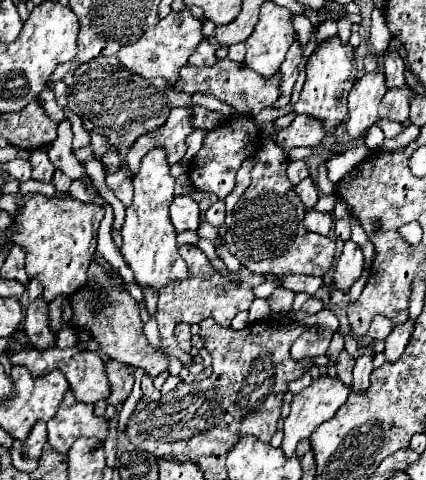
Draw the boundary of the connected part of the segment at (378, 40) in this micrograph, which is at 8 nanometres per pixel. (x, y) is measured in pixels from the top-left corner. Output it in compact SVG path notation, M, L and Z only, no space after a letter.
M375 8L371 16L370 38L368 38L372 52L380 58L384 54L384 48L390 44L390 40L392 40L392 36L386 26L384 11Z

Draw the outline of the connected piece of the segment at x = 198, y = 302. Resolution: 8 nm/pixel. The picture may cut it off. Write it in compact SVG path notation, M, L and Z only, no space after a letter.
M194 244L180 246L180 256L188 264L188 280L170 282L170 284L166 284L164 288L158 290L160 298L158 298L158 308L156 308L156 322L158 322L158 330L160 330L160 338L162 338L162 348L176 348L174 326L178 322L198 324L198 322L202 322L206 318L214 318L222 326L230 326L232 318L238 312L244 312L244 310L250 308L250 304L254 300L252 286L264 282L262 274L252 274L246 268L240 270L240 284L226 282L212 268L212 264L208 262L206 254L198 246L194 246Z

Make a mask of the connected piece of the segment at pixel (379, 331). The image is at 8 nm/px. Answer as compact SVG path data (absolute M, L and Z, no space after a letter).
M376 314L370 322L370 328L368 328L368 336L372 340L384 340L388 336L388 332L392 332L392 324L386 316L382 314Z

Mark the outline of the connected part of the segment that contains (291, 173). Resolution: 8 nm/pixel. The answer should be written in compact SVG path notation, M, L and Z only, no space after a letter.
M294 160L294 162L288 162L288 178L290 182L296 186L300 180L304 180L308 176L308 166L304 160Z

